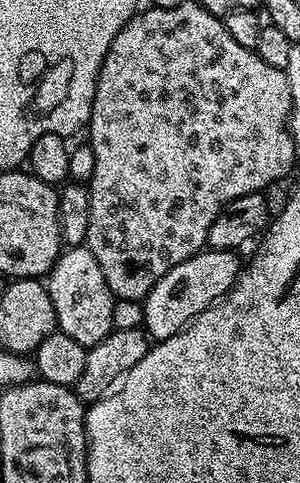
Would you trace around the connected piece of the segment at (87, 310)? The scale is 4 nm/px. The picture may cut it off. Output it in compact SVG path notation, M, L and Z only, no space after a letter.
M84 245L63 250L45 284L52 297L52 309L56 309L57 330L72 337L72 341L80 341L82 347L89 349L114 330L114 294L108 289L108 281L104 281L104 273L100 273L100 265L96 265L96 257Z

